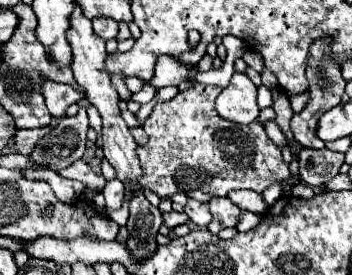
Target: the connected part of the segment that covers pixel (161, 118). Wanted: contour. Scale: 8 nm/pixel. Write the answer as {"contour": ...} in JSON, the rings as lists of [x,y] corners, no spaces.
{"contour":[[[195,85],[179,91],[171,101],[161,101],[153,107],[153,113],[143,125],[149,143],[137,149],[145,171],[139,179],[143,189],[159,197],[185,193],[191,199],[209,203],[213,197],[225,197],[233,189],[263,193],[273,181],[287,181],[289,165],[283,161],[281,149],[267,137],[259,121],[235,125],[223,121],[223,117],[215,113],[215,97],[219,93],[221,87]]]}

